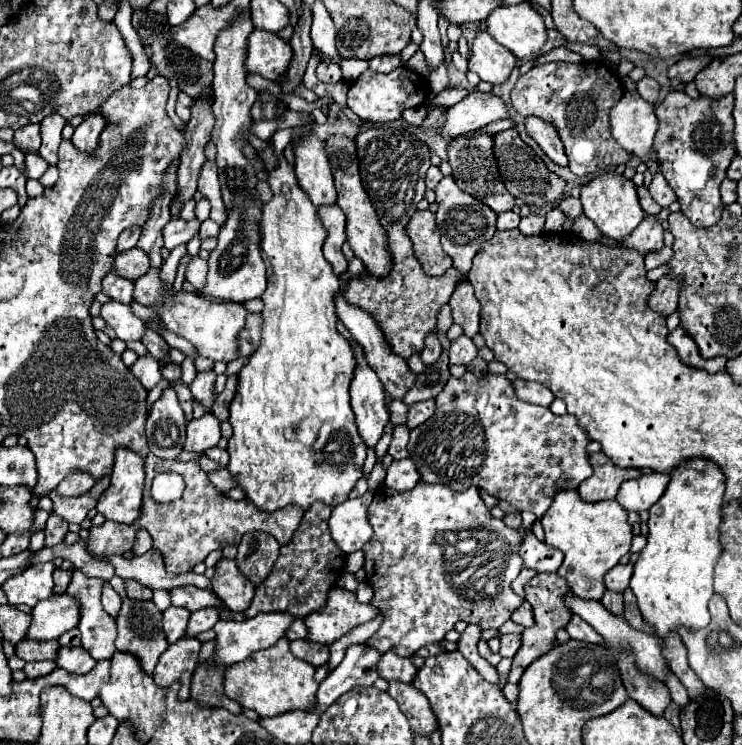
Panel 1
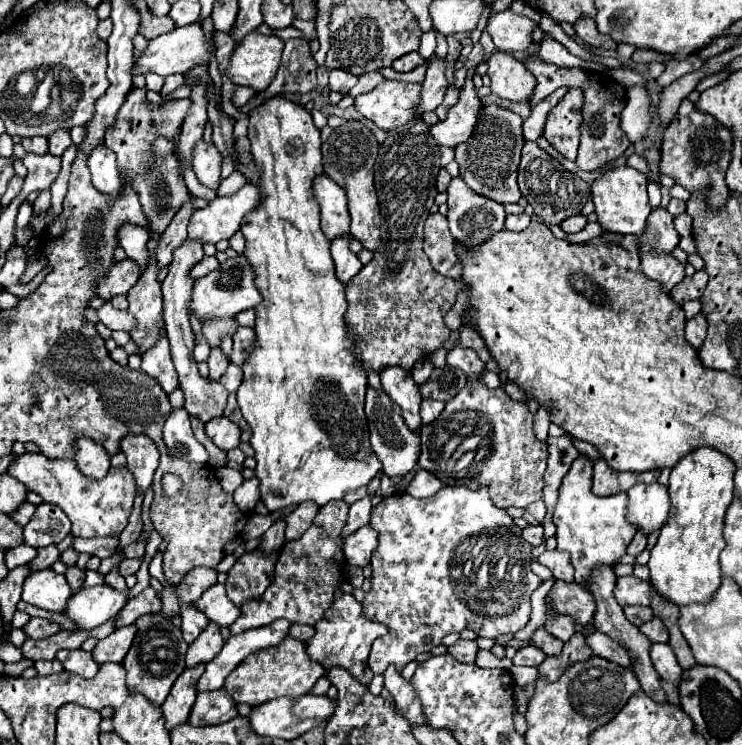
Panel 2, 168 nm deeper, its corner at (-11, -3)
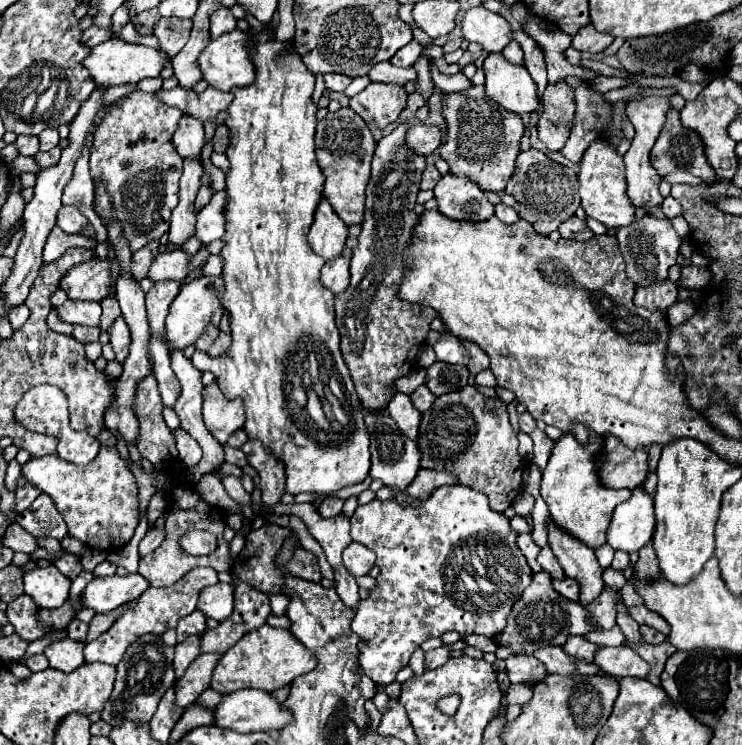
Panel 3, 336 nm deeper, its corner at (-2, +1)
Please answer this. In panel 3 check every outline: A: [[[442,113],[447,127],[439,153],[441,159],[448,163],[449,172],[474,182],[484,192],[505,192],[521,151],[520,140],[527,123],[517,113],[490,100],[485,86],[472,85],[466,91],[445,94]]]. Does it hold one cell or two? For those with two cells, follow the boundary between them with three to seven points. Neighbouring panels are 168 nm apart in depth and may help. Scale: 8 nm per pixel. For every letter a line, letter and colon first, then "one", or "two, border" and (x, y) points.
A: one

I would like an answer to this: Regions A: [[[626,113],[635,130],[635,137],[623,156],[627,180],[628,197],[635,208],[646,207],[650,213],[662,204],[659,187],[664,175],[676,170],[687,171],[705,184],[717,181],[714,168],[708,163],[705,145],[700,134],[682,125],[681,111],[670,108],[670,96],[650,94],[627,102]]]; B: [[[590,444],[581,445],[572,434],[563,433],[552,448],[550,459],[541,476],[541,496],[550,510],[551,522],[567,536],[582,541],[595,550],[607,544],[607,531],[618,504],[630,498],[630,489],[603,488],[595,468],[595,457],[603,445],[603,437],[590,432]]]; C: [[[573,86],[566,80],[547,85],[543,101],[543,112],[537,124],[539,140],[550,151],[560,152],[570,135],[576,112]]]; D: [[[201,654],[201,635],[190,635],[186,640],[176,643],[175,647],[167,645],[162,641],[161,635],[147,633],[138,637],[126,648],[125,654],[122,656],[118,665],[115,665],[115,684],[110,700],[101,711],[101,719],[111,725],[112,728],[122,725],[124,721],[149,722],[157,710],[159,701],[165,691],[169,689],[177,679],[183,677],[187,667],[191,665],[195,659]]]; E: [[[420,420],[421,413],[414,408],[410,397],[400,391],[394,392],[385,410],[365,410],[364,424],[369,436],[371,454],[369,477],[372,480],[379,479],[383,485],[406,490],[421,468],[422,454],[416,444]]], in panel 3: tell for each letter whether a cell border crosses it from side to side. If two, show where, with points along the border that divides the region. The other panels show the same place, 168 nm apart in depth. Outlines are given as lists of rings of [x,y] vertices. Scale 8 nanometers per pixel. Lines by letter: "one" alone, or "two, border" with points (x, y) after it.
A: two, border (670, 108), (649, 153), (651, 165), (661, 178)
B: one
C: one
D: two, border (175, 647), (172, 665), (174, 675), (177, 678)
E: two, border (385, 409), (395, 424), (415, 442)

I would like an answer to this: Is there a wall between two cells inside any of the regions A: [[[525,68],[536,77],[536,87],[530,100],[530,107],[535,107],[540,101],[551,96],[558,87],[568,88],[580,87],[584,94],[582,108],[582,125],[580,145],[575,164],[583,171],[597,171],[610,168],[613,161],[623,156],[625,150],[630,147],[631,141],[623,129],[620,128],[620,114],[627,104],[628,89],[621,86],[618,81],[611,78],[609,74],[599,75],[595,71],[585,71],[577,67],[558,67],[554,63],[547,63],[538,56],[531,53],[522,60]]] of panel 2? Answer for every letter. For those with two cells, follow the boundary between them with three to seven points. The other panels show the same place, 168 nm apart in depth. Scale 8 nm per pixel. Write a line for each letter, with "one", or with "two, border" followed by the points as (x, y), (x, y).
A: one

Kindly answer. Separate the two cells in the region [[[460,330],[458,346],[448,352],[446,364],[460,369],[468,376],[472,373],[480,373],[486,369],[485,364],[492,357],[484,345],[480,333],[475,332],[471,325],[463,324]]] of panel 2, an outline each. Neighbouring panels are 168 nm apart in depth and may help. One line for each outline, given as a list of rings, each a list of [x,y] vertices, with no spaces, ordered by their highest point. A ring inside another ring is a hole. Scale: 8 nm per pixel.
[[[463,324],[460,330],[461,335],[460,340],[458,341],[458,346],[474,349],[481,360],[483,360],[483,363],[487,363],[492,357],[489,354],[486,345],[484,345],[480,333],[475,332],[475,329],[469,324]]]
[[[456,346],[448,352],[446,364],[460,369],[468,376],[472,375],[472,373],[480,373],[483,369],[486,369],[486,363],[483,363],[483,360],[481,360],[474,349],[460,346]]]

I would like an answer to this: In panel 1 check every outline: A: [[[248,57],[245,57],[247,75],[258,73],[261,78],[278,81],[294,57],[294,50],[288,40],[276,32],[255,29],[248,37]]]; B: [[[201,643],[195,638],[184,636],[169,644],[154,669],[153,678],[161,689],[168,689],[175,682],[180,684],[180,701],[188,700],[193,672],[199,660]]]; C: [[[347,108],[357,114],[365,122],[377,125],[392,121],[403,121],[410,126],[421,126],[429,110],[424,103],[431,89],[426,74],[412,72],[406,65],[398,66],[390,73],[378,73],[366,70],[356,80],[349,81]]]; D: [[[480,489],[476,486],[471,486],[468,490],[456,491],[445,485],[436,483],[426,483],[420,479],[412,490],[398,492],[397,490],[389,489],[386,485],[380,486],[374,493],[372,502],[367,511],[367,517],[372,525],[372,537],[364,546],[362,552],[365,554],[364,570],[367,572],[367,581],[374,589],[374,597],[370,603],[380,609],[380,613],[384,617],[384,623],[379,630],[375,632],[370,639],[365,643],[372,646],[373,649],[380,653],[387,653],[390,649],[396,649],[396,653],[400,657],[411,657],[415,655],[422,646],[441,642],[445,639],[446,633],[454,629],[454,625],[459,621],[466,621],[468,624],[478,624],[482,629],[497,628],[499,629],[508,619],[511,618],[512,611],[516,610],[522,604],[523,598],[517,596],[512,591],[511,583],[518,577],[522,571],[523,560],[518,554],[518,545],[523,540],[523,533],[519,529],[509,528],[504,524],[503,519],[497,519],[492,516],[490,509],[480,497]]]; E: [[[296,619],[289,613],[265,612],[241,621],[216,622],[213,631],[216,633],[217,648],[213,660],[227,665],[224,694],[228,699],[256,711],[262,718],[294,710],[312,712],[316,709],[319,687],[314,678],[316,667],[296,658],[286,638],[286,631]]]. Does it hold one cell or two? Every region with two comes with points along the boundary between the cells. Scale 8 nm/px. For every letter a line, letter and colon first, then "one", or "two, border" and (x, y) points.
A: one
B: one
C: two, border (423, 105), (406, 108), (400, 114), (400, 119)
D: one
E: two, border (285, 637), (280, 637), (272, 645), (258, 649), (227, 667)

